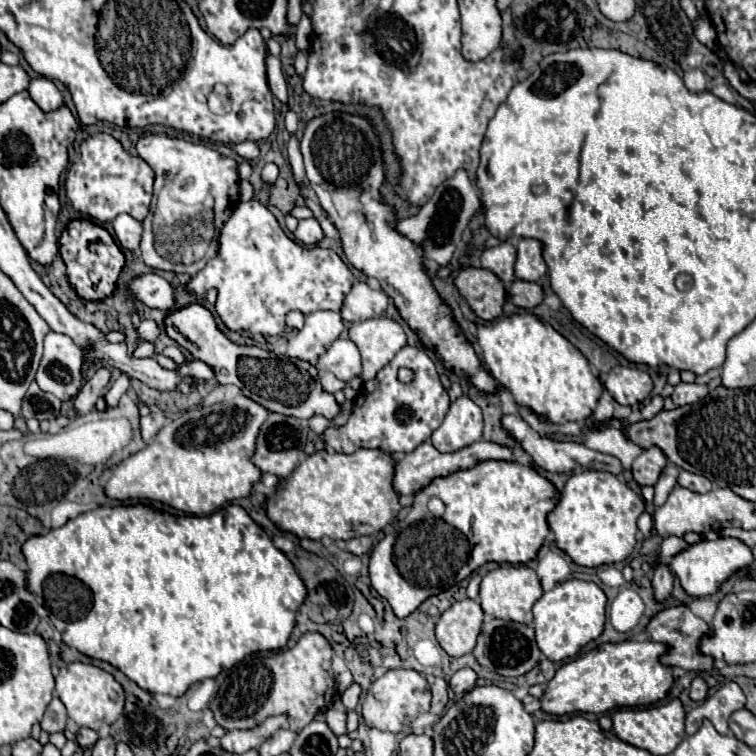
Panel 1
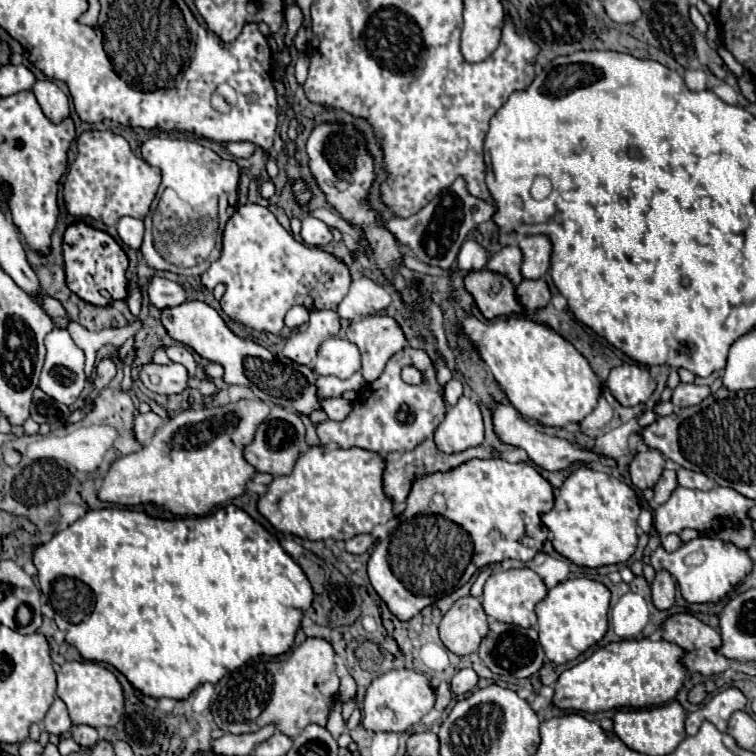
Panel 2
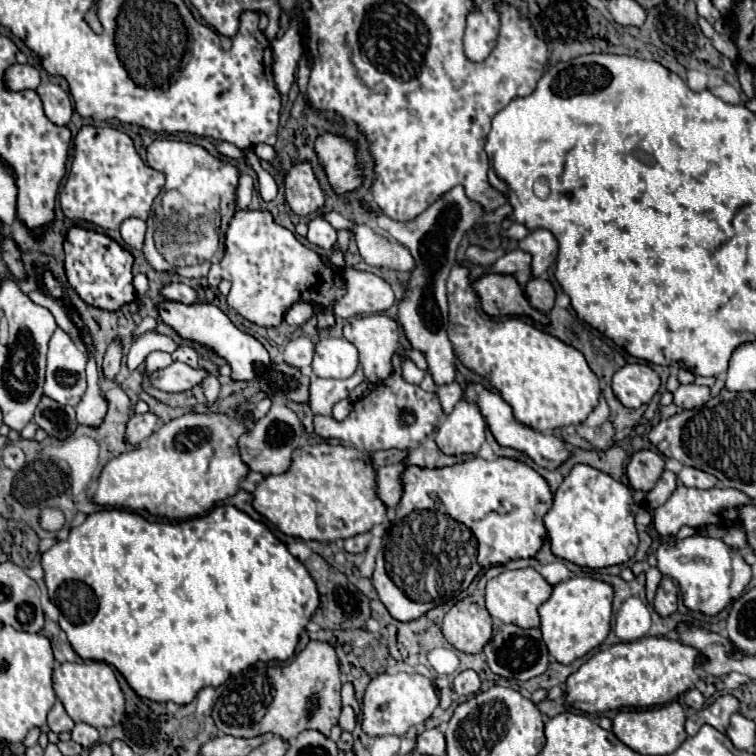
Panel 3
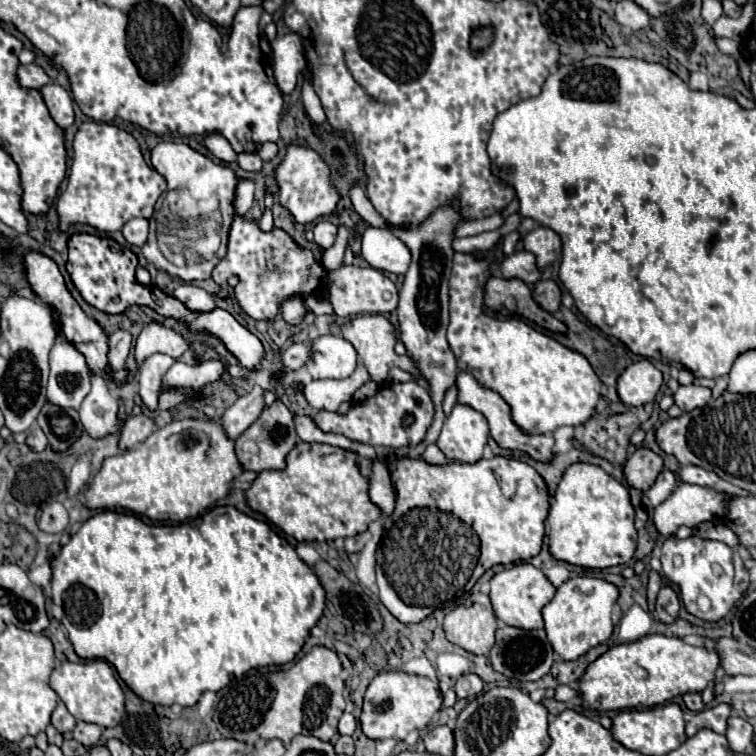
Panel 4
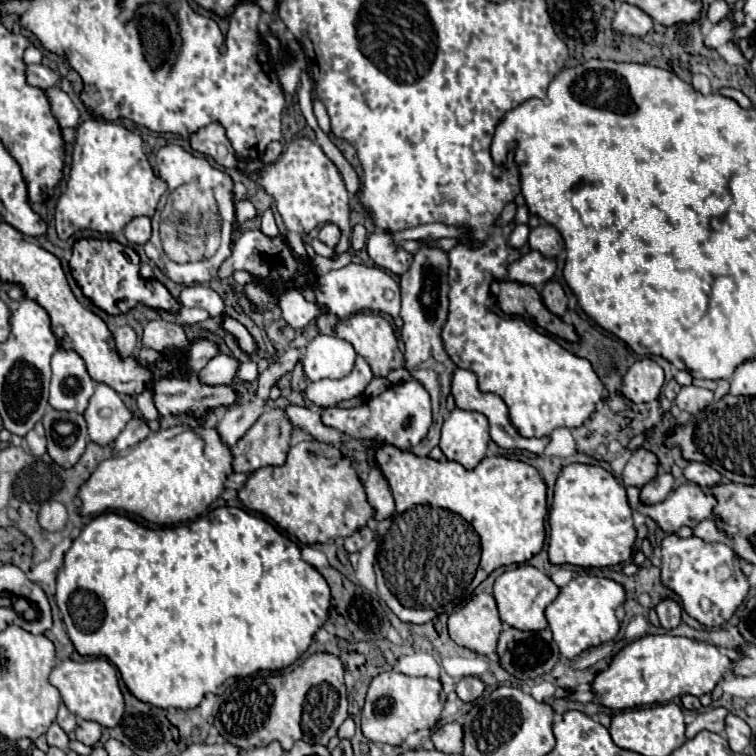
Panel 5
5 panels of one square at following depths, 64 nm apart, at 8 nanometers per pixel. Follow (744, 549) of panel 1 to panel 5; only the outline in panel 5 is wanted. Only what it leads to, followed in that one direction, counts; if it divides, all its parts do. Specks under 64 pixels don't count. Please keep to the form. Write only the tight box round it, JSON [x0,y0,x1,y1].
[662,534,748,628]

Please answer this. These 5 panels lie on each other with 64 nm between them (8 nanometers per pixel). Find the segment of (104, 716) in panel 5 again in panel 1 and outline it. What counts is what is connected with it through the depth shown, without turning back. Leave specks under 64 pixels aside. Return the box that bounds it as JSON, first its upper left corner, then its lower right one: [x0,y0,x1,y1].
[56,662,124,730]

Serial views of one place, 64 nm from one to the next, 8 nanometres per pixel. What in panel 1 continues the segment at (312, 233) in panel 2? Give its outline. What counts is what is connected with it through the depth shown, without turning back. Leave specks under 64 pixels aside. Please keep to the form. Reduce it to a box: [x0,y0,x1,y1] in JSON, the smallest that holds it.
[294,218,324,246]

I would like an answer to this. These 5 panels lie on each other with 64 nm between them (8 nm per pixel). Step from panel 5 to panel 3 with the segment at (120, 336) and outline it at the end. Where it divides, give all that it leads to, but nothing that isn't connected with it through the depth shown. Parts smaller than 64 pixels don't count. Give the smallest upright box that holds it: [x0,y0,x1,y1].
[104,338,122,378]

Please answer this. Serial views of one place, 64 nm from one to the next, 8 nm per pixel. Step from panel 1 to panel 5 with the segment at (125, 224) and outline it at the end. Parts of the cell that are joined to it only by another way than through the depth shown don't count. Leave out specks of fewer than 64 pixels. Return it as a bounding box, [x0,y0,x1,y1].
[124,216,152,244]

